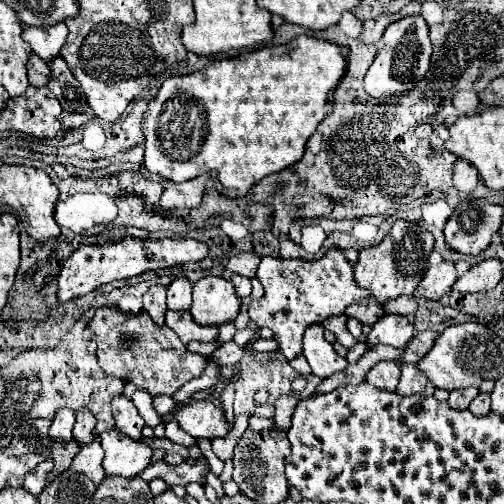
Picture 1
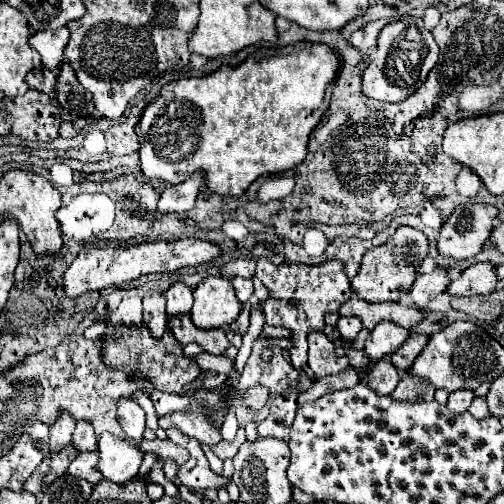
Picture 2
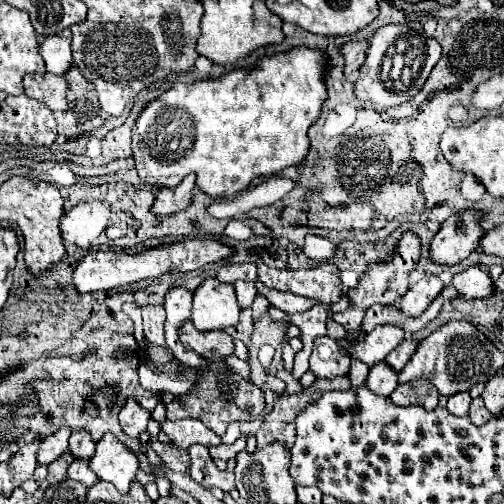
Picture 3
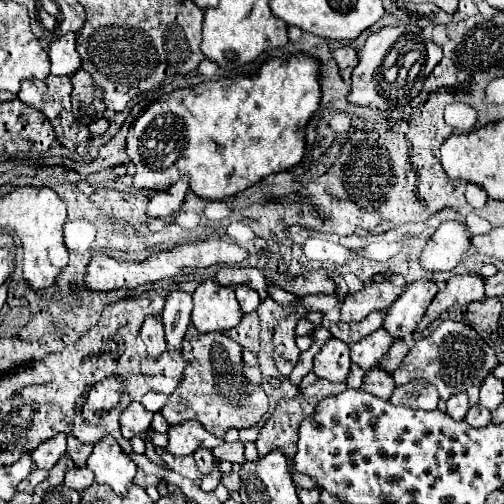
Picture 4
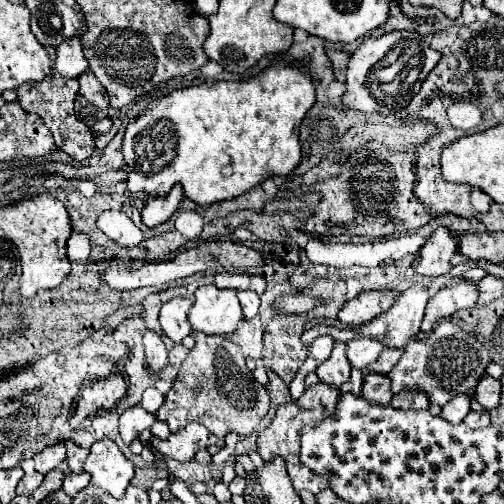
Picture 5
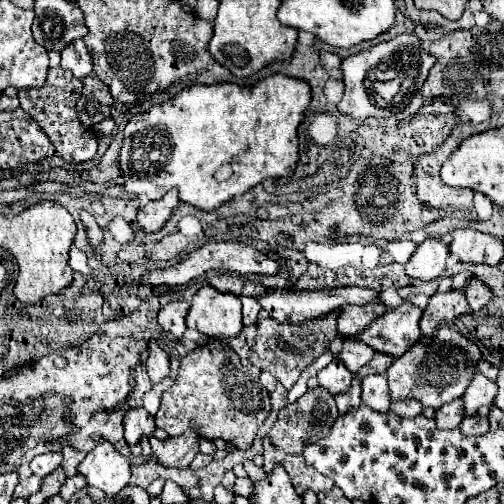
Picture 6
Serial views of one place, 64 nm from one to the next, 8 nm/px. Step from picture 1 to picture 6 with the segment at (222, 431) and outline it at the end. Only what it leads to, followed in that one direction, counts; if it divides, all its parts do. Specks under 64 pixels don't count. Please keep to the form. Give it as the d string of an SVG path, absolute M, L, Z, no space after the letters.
M196 430L196 432L184 432L184 434L174 436L174 438L166 438L166 440L158 440L152 436L150 444L152 444L154 456L162 464L188 468L190 462L194 460L194 456L200 452L202 438L204 436L200 436L200 430Z

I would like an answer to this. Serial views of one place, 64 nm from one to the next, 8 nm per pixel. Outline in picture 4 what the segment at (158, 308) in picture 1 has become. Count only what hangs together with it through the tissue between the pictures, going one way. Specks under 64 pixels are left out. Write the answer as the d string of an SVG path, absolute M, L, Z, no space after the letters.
M148 316L140 328L142 340L148 348L148 356L158 358L166 350L166 340L164 340L164 328L160 324L160 316Z

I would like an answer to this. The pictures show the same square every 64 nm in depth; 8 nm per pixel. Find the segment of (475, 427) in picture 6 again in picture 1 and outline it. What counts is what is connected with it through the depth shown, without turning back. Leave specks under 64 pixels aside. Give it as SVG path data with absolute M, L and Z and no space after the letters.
M478 394L478 396L472 400L472 404L470 404L468 410L472 410L476 416L488 414L488 412L490 412L490 394Z

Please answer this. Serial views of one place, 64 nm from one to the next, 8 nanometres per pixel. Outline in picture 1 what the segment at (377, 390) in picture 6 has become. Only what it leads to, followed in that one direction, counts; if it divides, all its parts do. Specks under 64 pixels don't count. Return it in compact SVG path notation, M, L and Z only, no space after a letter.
M378 362L366 374L368 384L372 384L376 388L384 388L384 390L396 390L398 380L400 380L400 364L398 362Z

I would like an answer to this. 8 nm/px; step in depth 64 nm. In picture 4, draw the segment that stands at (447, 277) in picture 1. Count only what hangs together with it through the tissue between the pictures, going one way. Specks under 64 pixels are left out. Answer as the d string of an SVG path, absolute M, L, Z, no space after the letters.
M418 280L408 284L404 294L388 308L384 328L396 338L412 334L416 324L424 316L428 304L434 300L436 292L438 284L432 280Z

